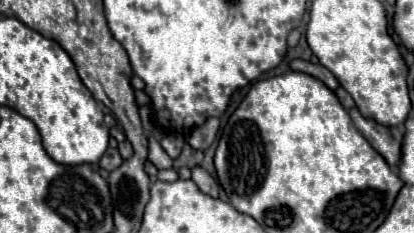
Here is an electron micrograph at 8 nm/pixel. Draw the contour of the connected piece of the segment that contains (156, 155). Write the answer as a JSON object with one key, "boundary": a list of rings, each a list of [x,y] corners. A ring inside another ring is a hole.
{"boundary":[[[149,136],[149,160],[151,160],[159,170],[173,168],[171,156],[159,146],[159,142],[157,142],[153,136]]]}

